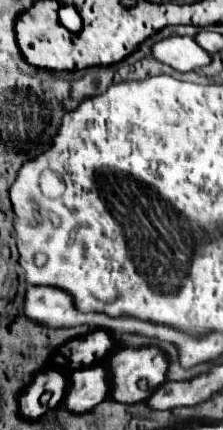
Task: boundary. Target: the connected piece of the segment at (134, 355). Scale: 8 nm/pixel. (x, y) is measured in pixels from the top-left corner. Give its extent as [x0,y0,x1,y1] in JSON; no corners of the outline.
[107,345,169,403]

